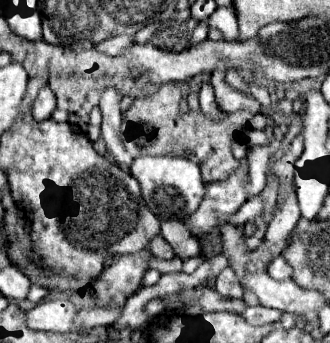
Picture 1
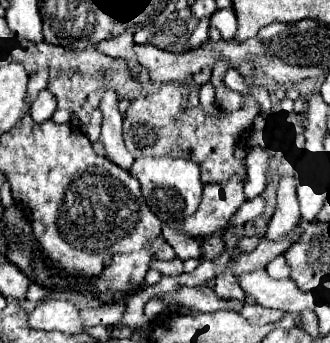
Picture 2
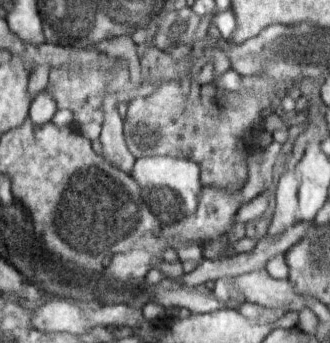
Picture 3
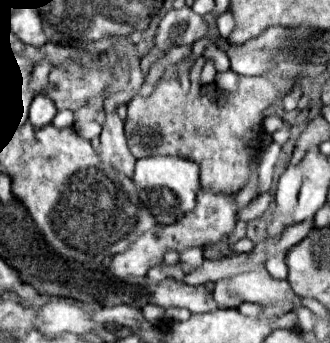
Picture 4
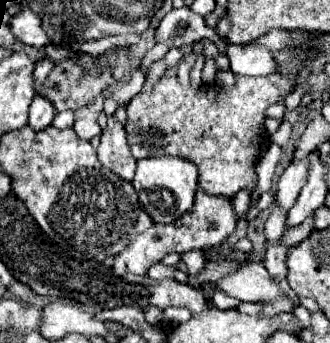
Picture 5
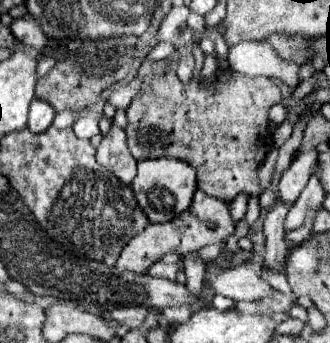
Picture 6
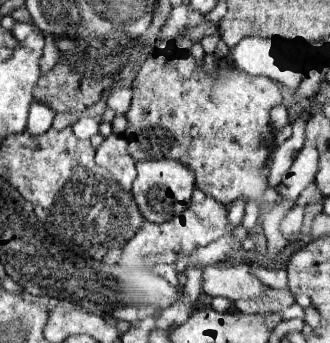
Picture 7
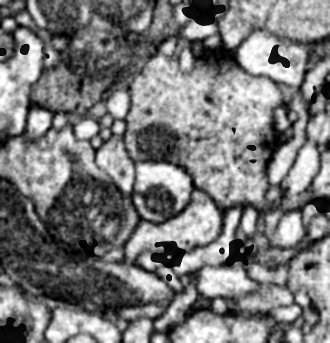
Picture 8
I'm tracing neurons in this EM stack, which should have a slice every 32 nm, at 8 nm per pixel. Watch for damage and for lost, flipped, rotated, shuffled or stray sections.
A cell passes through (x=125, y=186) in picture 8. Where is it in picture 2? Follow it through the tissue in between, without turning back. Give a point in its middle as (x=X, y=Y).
(x=113, y=142)

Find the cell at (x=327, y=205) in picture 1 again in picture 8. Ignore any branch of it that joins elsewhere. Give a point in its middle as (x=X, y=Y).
(x=321, y=226)

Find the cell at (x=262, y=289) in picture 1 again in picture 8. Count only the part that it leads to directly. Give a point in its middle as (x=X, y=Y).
(x=226, y=282)

